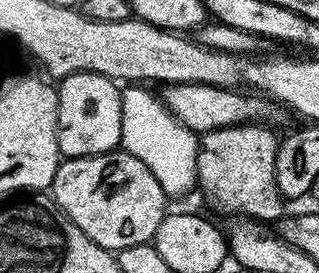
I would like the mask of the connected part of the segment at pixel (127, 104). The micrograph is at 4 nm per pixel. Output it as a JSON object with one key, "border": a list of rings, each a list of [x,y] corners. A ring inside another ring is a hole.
{"border":[[[129,84],[121,90],[121,146],[130,154],[139,160],[143,160],[143,164],[147,164],[147,168],[151,168],[151,176],[155,176],[155,180],[159,180],[159,188],[163,188],[163,192],[170,199],[181,198],[189,189],[194,189],[197,181],[197,143],[199,141],[198,135],[194,131],[189,130],[185,125],[177,119],[170,110],[165,107],[164,101],[160,97],[157,98],[152,94],[152,89],[146,88],[141,84]]]}

